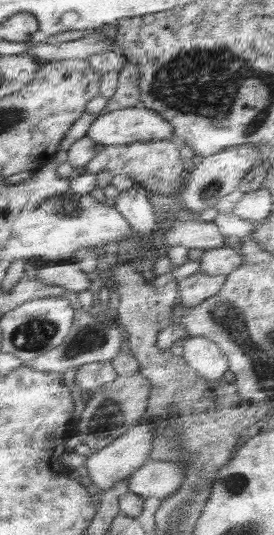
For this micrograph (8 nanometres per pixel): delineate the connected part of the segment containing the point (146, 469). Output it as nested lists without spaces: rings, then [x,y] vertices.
[[[181,460],[147,461],[131,474],[127,483],[131,491],[143,499],[155,497],[163,499],[179,489],[185,479],[185,463]]]

